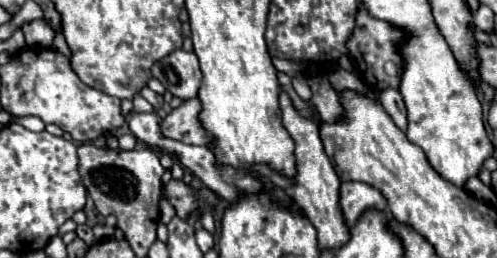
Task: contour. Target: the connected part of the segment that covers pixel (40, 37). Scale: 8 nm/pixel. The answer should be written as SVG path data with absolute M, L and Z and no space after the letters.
M33 20L33 22L25 24L21 30L27 38L27 46L33 46L33 48L51 48L53 46L55 32L45 24L45 20Z

